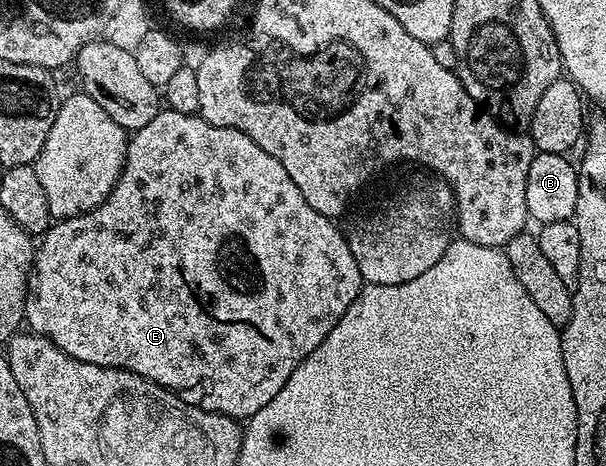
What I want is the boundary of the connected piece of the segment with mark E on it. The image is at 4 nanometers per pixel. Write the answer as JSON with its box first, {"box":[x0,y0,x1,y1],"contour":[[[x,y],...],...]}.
{"box":[24,108,364,419],"contour":[[[163,108],[152,119],[152,123],[144,123],[144,127],[133,130],[132,136],[126,143],[126,162],[122,168],[122,174],[112,187],[108,199],[104,199],[104,203],[100,203],[100,207],[96,207],[84,215],[76,215],[63,221],[55,220],[50,228],[41,234],[34,251],[34,263],[30,267],[30,274],[26,280],[26,315],[24,321],[29,332],[39,333],[40,336],[56,343],[56,347],[60,347],[60,351],[80,359],[84,363],[96,363],[100,367],[116,367],[124,371],[132,371],[160,387],[171,389],[173,393],[183,397],[189,405],[200,407],[206,413],[223,413],[225,417],[248,419],[252,415],[256,415],[256,411],[260,411],[260,407],[268,407],[268,403],[272,403],[272,399],[276,399],[280,387],[284,387],[284,383],[288,383],[288,375],[292,375],[292,371],[296,371],[296,367],[300,367],[303,359],[312,355],[312,351],[316,351],[316,347],[320,347],[320,343],[324,343],[328,331],[332,331],[332,327],[336,327],[336,323],[342,318],[344,311],[356,299],[358,292],[364,288],[360,267],[356,267],[356,259],[350,250],[347,234],[345,232],[342,234],[334,225],[337,224],[331,218],[320,215],[320,211],[314,210],[313,207],[308,207],[308,199],[304,199],[304,195],[300,195],[300,187],[296,187],[296,183],[292,183],[292,179],[288,179],[288,171],[284,171],[284,167],[280,167],[280,159],[272,159],[272,155],[268,155],[268,151],[264,151],[264,147],[257,145],[251,137],[246,136],[238,129],[216,127],[205,121],[200,115]]]}

